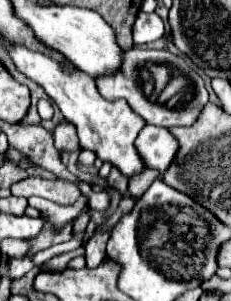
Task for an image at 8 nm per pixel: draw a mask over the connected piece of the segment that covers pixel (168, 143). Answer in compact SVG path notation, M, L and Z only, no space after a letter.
M144 125L136 139L138 155L142 157L144 165L150 165L152 169L168 169L170 161L174 161L174 153L178 149L178 141L174 141L174 135L170 135L164 127Z

